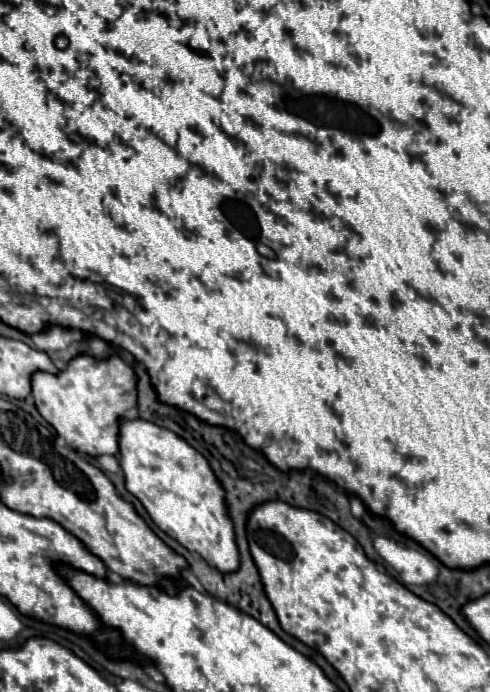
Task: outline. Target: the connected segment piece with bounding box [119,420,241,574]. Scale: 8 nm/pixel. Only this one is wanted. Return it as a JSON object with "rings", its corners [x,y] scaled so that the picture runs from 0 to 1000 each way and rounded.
{"rings":[[[247,607],[243,668],[255,682],[259,708],[300,734],[312,754],[373,786],[402,798],[443,824],[484,824],[492,815],[480,766],[459,731],[459,708],[435,685],[422,662],[394,650],[369,630],[300,607]]]}

